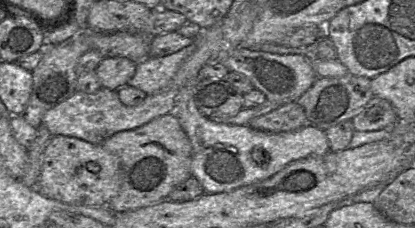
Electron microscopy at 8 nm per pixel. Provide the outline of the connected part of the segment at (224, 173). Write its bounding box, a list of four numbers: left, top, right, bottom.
[172,76,330,193]

